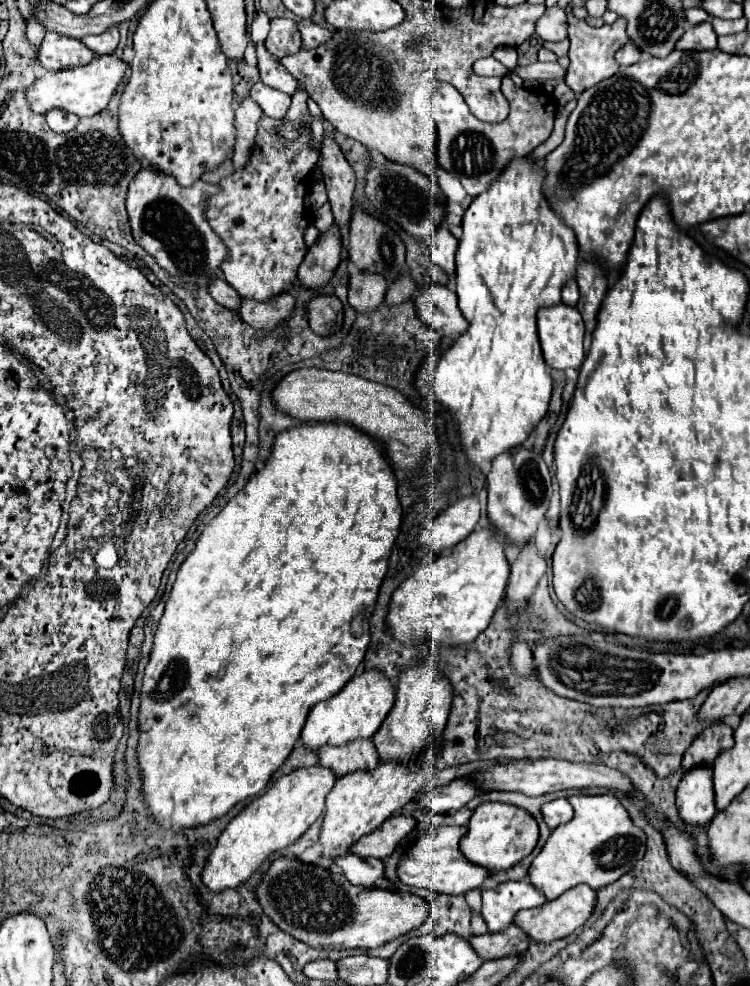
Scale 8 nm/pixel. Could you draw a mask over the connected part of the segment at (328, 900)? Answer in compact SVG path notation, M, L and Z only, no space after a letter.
M290 858L276 860L270 866L256 888L256 896L274 924L312 948L378 948L422 926L430 916L428 902L416 894L380 888L364 890L350 884L342 874Z

